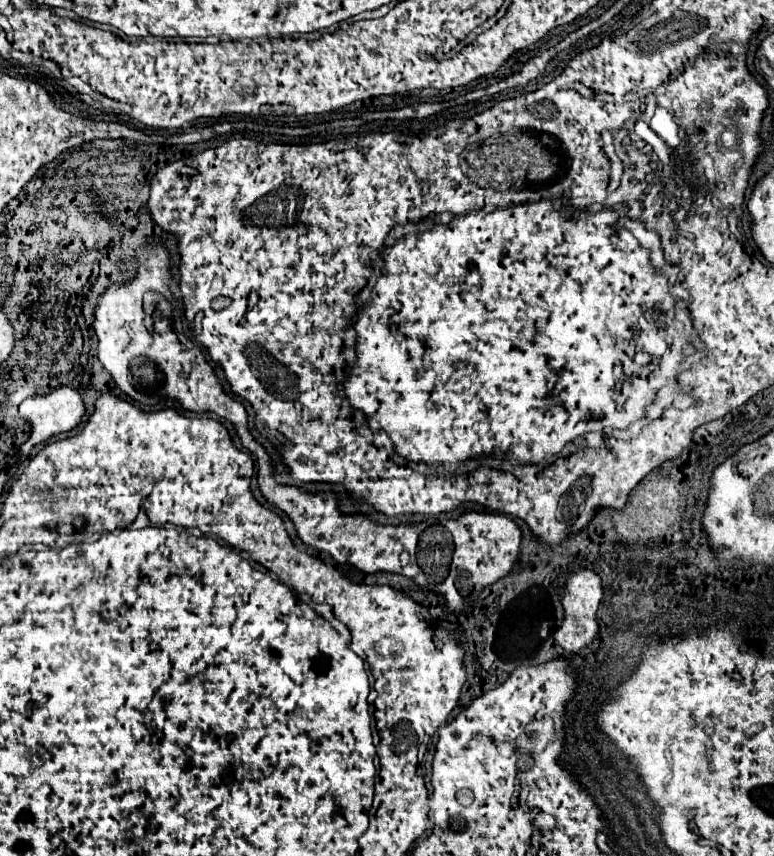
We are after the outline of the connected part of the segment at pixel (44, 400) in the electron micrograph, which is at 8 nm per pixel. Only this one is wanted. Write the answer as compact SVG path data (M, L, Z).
M57 387L47 395L33 395L19 405L19 417L31 425L29 439L21 445L23 451L31 451L55 433L73 429L83 415L83 399L71 387Z

